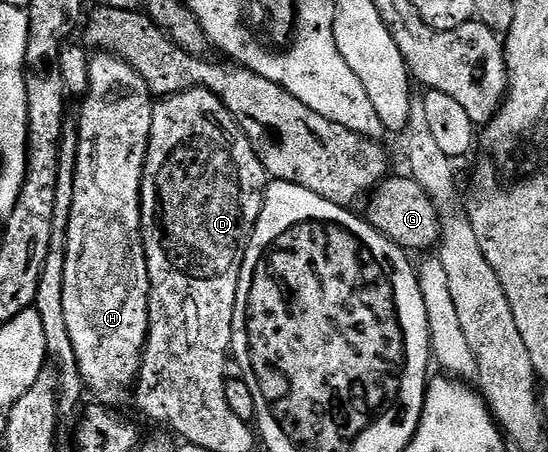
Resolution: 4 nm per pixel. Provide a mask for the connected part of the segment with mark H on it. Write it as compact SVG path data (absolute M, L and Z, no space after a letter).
M97 52L89 59L90 86L81 103L81 120L76 123L79 136L79 152L77 153L77 168L75 170L75 196L71 204L71 216L67 240L65 241L65 268L63 270L63 312L66 313L67 332L71 335L71 344L75 347L75 360L79 364L81 381L85 383L88 393L98 394L100 401L114 404L121 398L125 389L134 385L141 371L141 356L145 353L145 338L149 335L149 273L147 272L147 256L145 241L141 238L141 181L145 157L151 136L151 120L153 119L154 95L149 93L145 77L131 64L118 58L112 52Z

